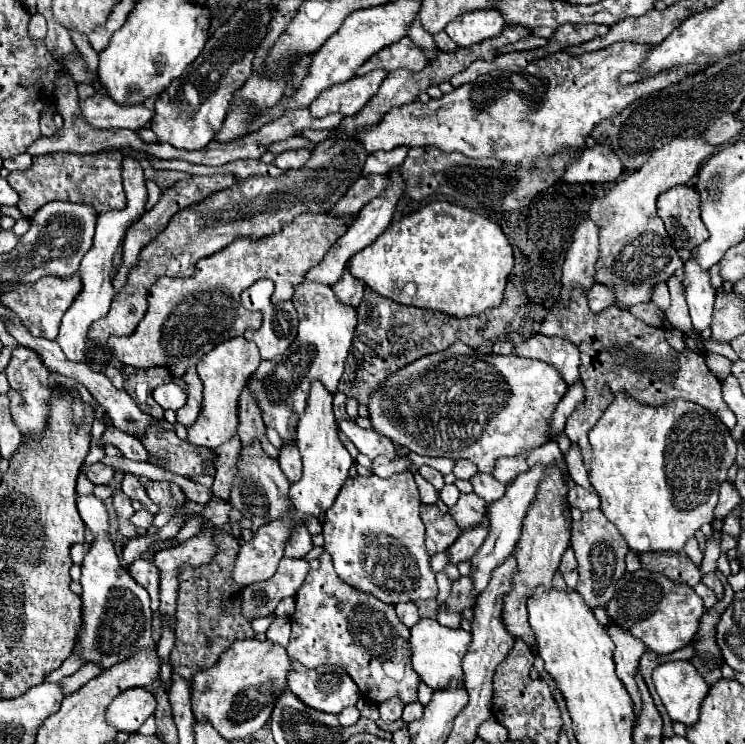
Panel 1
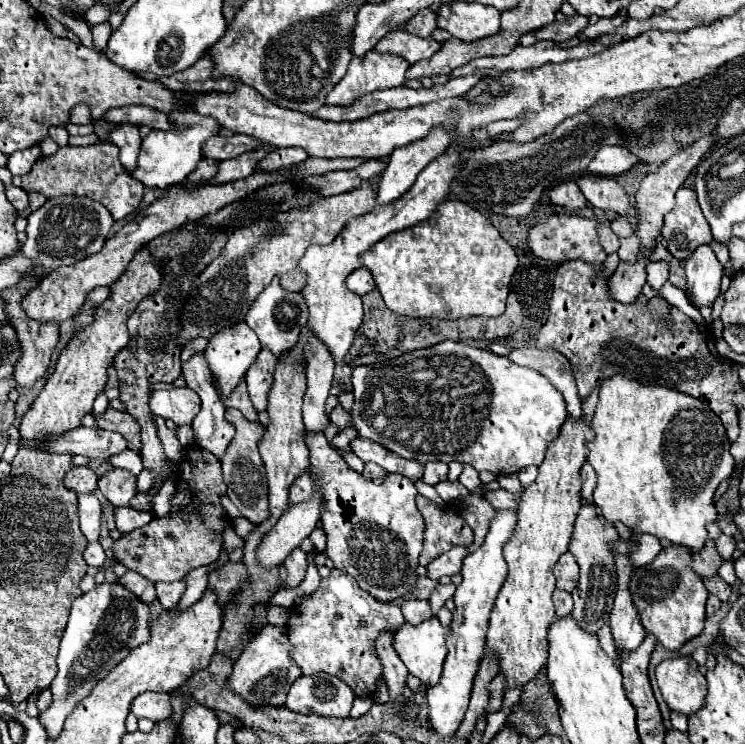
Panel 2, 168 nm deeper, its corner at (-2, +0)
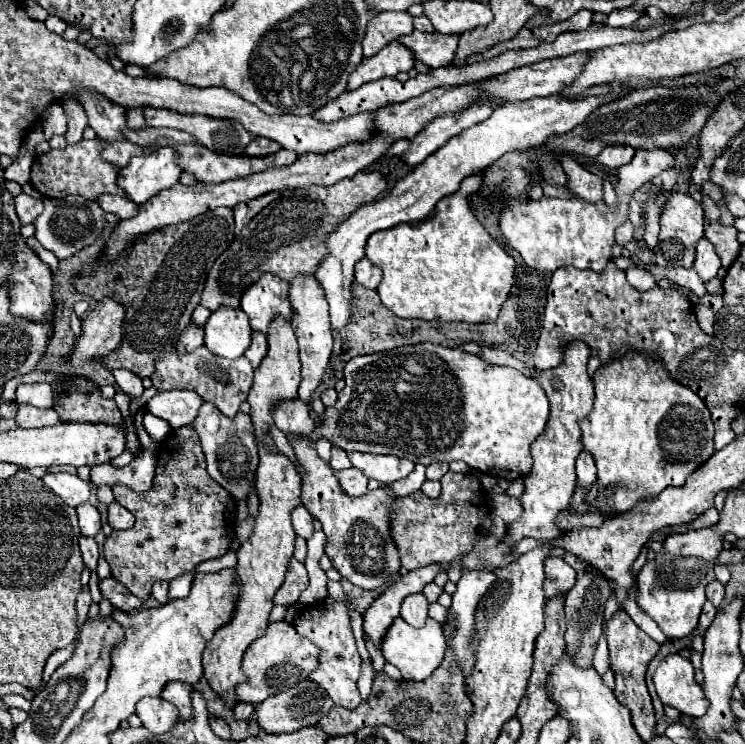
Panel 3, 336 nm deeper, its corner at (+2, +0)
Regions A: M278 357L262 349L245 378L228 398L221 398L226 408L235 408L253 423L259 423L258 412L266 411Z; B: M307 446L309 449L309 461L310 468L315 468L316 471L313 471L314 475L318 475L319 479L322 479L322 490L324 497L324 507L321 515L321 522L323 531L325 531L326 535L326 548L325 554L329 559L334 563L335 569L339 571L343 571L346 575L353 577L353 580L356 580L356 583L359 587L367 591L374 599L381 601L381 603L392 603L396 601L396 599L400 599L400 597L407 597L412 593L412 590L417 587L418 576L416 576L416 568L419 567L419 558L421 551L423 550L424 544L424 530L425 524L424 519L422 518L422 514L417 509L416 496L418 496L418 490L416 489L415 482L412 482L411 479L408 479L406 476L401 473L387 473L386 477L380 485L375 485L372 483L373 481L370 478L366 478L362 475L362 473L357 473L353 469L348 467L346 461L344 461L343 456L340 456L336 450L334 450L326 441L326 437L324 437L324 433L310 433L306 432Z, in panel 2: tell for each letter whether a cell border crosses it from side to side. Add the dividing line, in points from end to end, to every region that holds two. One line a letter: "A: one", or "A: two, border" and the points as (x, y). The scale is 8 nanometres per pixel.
A: two, border (244, 379), (248, 399), (257, 412)
B: one

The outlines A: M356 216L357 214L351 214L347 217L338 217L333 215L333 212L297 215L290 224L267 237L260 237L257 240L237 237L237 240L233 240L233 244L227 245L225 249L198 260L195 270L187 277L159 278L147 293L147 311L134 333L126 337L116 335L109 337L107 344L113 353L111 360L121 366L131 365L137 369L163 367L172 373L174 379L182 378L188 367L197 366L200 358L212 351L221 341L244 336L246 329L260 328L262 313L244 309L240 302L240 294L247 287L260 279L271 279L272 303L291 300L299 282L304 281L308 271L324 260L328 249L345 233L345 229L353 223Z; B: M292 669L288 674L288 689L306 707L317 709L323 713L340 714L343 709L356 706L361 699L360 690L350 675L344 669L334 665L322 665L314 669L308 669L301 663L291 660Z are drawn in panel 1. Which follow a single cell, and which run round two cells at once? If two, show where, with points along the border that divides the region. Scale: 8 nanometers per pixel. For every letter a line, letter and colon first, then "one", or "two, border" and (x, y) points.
A: one
B: one

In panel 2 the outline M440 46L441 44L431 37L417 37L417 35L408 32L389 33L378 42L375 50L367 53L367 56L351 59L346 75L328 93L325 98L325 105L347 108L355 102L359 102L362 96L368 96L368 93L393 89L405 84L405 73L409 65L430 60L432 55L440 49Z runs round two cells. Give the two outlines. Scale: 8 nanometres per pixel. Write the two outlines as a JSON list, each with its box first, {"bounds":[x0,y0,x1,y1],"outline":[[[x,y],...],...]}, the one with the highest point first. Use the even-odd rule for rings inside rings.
[{"bounds":[375,32,441,65],"outline":[[[391,32],[383,37],[375,46],[377,53],[388,53],[400,56],[409,65],[420,61],[430,60],[437,53],[441,44],[431,37],[422,38],[408,32]]]},{"bounds":[325,50,409,107],"outline":[[[372,50],[367,56],[353,58],[350,61],[346,75],[341,81],[328,93],[325,98],[325,105],[350,107],[350,105],[359,102],[362,96],[368,96],[368,93],[379,92],[379,90],[393,89],[405,84],[405,73],[409,64],[406,60],[401,60],[400,56],[393,56],[388,53],[377,53]]]}]

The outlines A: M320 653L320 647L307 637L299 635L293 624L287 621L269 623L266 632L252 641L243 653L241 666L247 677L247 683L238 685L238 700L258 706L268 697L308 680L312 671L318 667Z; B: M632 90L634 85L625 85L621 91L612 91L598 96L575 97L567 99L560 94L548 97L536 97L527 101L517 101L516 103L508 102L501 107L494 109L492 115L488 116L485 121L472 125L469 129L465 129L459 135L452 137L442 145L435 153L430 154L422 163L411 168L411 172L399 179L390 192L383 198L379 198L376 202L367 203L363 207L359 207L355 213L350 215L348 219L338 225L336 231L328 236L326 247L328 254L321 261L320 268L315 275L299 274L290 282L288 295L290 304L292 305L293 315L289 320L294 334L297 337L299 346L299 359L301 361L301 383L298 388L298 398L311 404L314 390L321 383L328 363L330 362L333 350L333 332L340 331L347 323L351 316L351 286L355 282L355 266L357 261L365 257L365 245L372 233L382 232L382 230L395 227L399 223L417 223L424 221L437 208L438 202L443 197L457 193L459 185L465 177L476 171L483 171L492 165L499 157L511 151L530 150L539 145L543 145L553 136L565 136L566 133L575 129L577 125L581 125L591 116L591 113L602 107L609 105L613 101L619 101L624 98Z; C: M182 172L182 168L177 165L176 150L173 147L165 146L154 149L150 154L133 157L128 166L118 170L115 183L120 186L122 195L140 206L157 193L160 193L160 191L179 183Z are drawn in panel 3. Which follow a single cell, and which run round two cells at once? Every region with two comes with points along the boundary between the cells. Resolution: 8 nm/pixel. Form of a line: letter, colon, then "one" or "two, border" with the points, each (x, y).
A: one
B: two, border (315, 275), (316, 281), (324, 292), (328, 305), (330, 328), (333, 331)
C: one

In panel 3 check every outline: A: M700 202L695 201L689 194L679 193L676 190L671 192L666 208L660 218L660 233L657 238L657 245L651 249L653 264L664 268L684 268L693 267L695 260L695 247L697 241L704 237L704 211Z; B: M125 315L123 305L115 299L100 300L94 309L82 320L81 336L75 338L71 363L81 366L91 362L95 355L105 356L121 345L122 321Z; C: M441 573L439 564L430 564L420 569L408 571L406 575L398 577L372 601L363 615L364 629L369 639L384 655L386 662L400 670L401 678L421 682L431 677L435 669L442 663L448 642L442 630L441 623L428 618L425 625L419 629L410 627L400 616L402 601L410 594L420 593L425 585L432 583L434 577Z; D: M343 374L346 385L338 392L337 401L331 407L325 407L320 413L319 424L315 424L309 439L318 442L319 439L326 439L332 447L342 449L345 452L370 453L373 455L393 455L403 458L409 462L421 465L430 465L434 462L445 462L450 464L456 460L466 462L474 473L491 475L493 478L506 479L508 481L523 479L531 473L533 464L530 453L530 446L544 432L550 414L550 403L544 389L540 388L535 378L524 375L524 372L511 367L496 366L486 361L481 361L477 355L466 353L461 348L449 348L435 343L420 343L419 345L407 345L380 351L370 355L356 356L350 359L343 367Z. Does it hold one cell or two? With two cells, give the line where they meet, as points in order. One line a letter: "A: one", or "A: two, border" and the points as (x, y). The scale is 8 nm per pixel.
A: one
B: one
C: two, border (398, 615), (385, 630), (381, 637), (380, 646)
D: one

